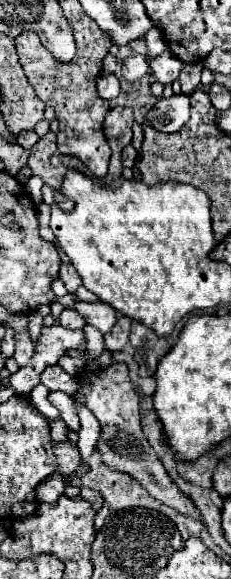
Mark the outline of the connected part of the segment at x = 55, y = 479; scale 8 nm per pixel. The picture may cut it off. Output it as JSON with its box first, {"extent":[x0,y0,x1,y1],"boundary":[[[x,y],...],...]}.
{"extent":[37,472,65,504],"boundary":[[[55,472],[45,482],[39,484],[39,488],[37,488],[37,502],[57,504],[57,498],[61,498],[63,494],[65,494],[65,478],[59,472]]]}

